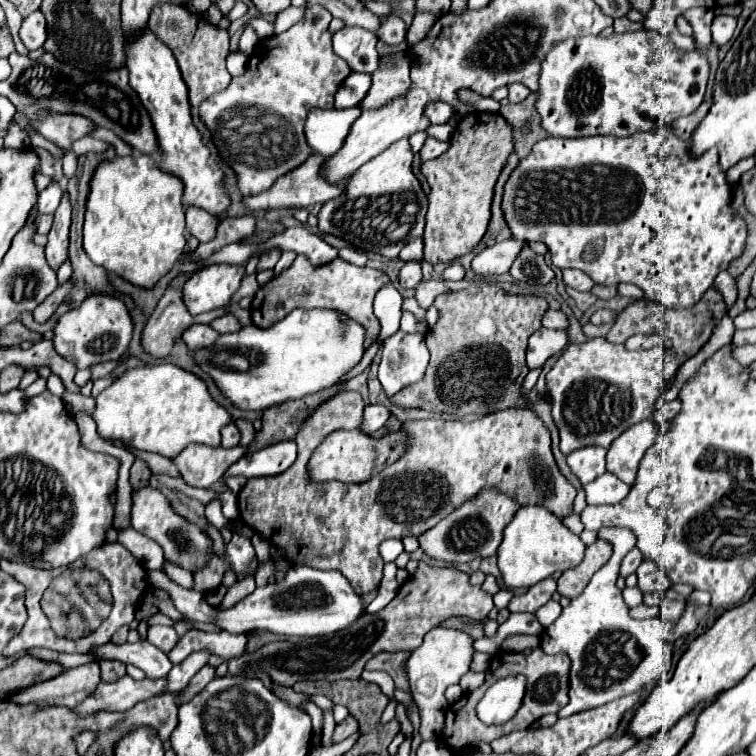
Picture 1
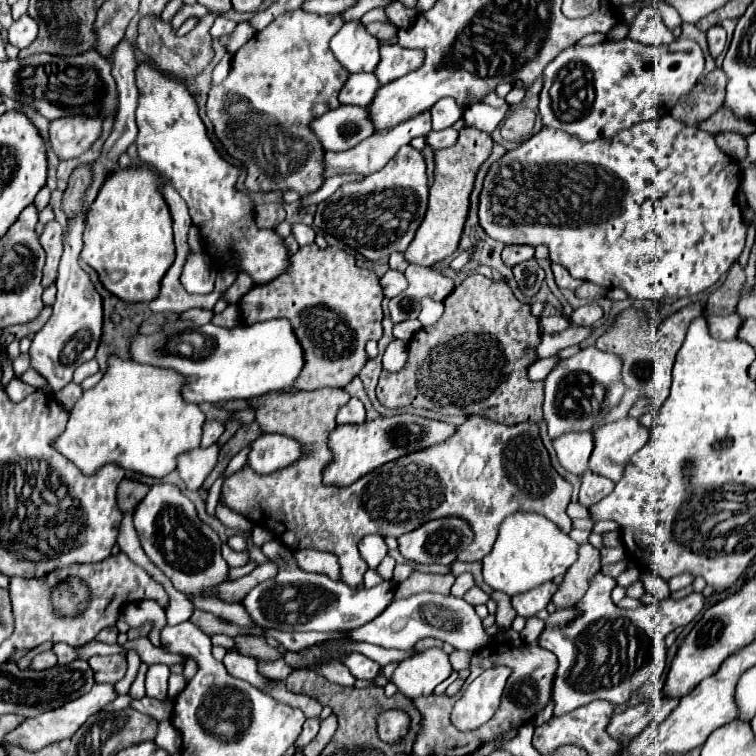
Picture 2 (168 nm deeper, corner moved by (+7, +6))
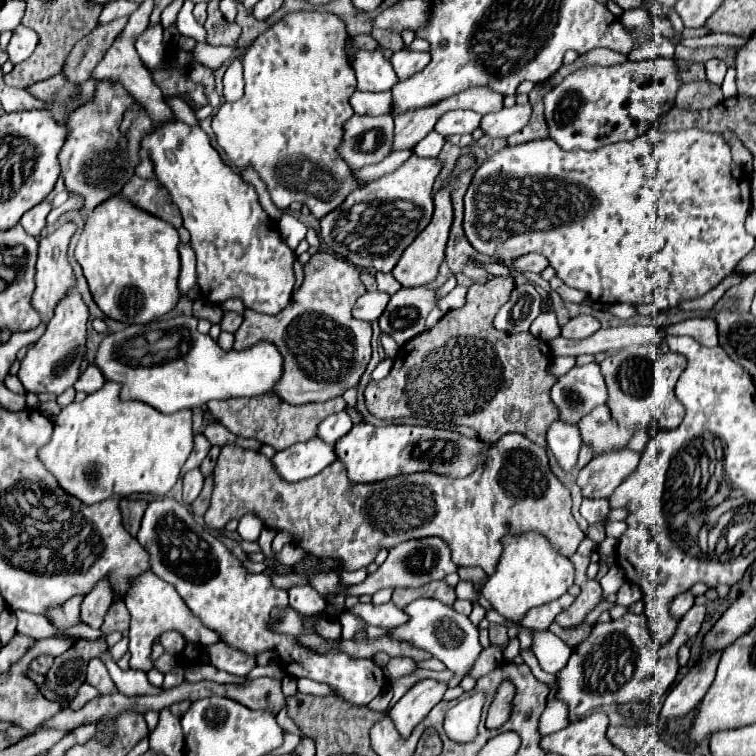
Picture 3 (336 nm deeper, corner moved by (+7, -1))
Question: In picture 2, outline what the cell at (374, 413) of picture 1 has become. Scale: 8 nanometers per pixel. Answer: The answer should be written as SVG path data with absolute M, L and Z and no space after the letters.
M349 399L337 413L337 425L345 425L345 423L361 423L365 421L365 407L359 399Z

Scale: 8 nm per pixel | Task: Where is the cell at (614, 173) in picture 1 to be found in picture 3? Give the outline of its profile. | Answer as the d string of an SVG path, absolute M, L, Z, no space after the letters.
M659 128L647 130L643 136L631 140L631 142L617 142L603 146L593 152L585 150L571 150L565 152L557 142L551 138L525 142L519 146L507 146L495 156L491 156L485 164L481 164L475 172L475 178L465 194L465 234L473 248L481 254L495 256L497 260L503 260L505 264L511 264L511 260L537 252L543 254L549 264L555 268L557 276L571 288L583 290L589 294L591 300L603 302L603 304L615 304L615 302L627 302L627 304L655 304L661 310L679 306L685 300L695 300L709 290L713 290L725 276L733 272L733 268L741 262L741 258L755 246L755 238L745 232L745 216L751 208L751 192L749 192L751 178L745 170L737 170L737 166L731 160L731 150L725 144L723 136L703 132L699 128L679 130L679 132L663 132Z

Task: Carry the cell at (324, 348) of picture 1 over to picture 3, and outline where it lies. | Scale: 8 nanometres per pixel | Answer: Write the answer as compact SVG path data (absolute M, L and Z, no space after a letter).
M175 316L169 320L155 320L149 324L133 324L121 332L113 332L99 344L95 364L103 372L105 380L123 384L121 400L141 400L165 414L183 408L205 406L209 400L263 396L273 392L275 384L279 384L283 376L283 360L275 344L269 344L269 340L261 340L253 344L253 348L225 352L209 334L201 334L197 330L197 318L193 316Z

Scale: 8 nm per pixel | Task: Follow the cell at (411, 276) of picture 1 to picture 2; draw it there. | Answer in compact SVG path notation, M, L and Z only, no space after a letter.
M387 271L381 277L379 285L383 287L383 295L389 297L389 299L393 299L395 295L399 295L405 289L407 281L405 281L405 275L403 273L399 273L399 271Z

